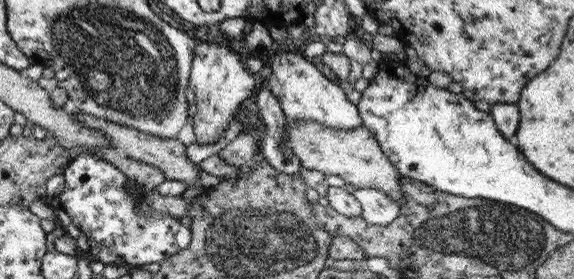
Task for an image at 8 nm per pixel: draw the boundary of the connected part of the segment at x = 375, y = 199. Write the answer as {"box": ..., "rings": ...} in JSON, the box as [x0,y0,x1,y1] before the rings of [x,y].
{"box":[352,189,400,226],"rings":[[[357,189],[352,194],[360,204],[360,216],[371,226],[385,226],[398,216],[400,206],[374,189]]]}

